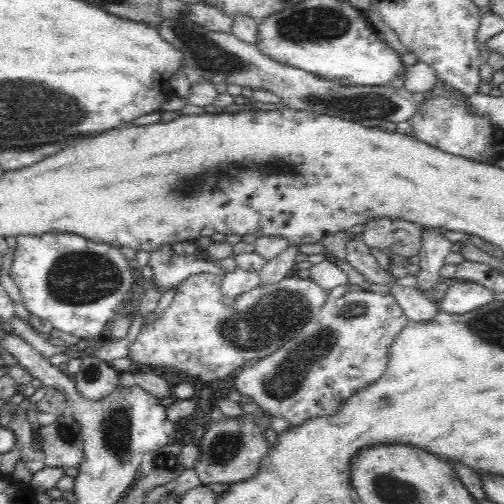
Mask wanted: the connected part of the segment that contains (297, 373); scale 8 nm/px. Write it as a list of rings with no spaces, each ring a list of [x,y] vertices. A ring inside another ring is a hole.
[[[362,290],[348,291],[348,294],[337,299],[328,297],[316,316],[308,320],[293,339],[276,352],[238,370],[234,375],[232,390],[251,397],[262,411],[274,417],[282,416],[292,426],[300,426],[314,417],[332,416],[344,404],[344,400],[364,390],[384,374],[388,366],[387,350],[408,321],[398,301],[390,293]]]

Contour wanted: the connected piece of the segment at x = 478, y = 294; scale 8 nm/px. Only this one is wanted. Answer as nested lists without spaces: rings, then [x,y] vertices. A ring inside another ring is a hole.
[[[460,281],[448,287],[444,298],[437,301],[439,310],[450,314],[464,314],[480,308],[494,300],[494,291],[483,284]]]

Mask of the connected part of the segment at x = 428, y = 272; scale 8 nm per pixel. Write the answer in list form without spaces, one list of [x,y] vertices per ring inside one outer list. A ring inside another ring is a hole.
[[[422,226],[422,244],[419,252],[420,270],[416,276],[416,289],[434,299],[434,286],[439,282],[440,270],[446,266],[452,243],[436,230]]]

